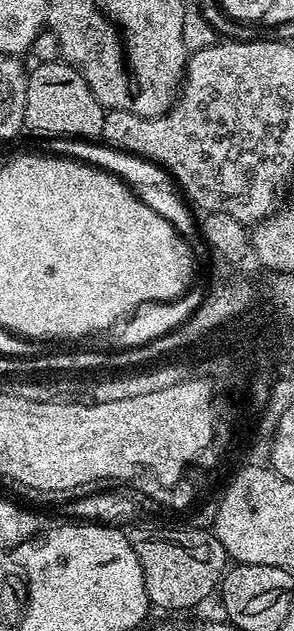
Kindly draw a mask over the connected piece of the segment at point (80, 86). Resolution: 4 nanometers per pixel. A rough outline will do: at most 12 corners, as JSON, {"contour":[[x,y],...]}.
{"contour":[[71,64],[27,73],[24,128],[96,138],[106,109]]}

